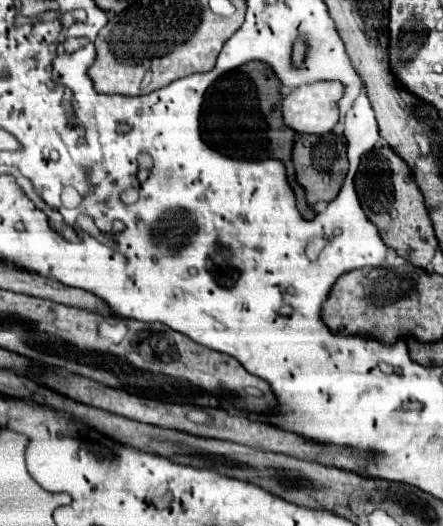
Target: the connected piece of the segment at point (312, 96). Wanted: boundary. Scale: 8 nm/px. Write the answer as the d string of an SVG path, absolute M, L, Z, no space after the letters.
M336 81L300 85L282 99L284 125L302 135L322 135L338 123L338 99L342 87Z

